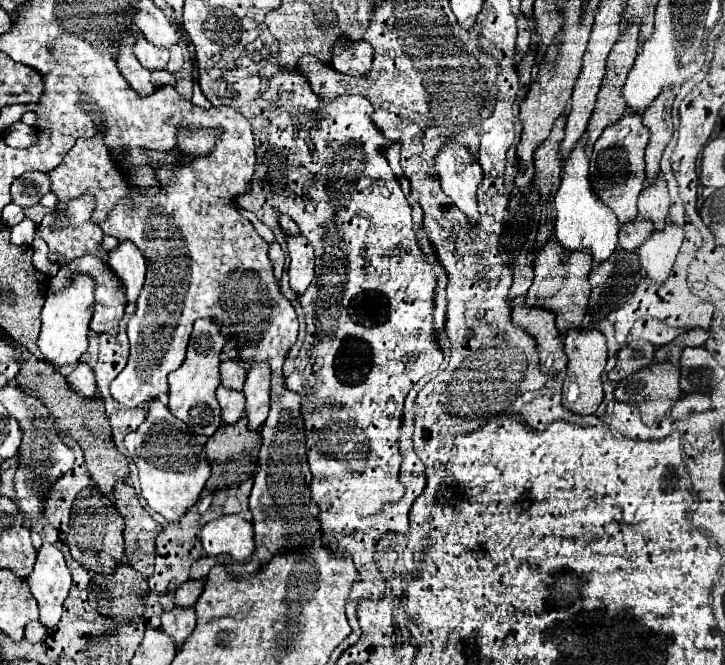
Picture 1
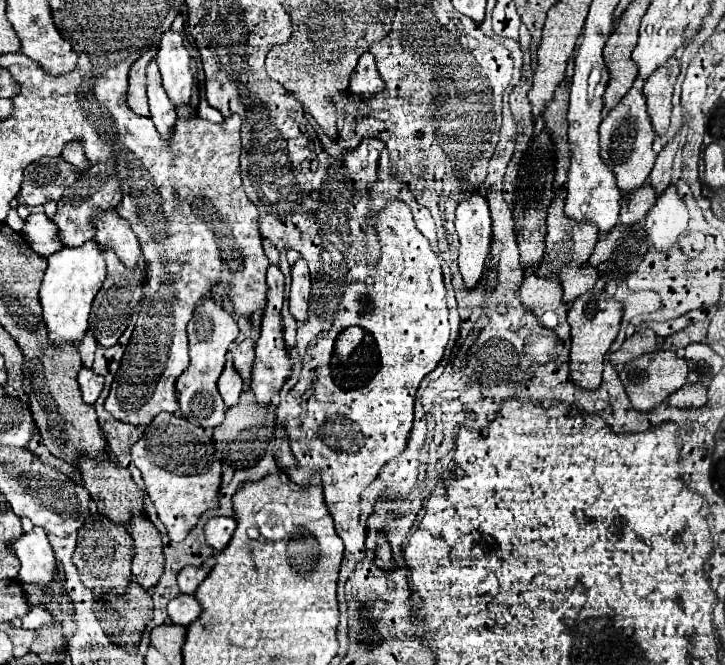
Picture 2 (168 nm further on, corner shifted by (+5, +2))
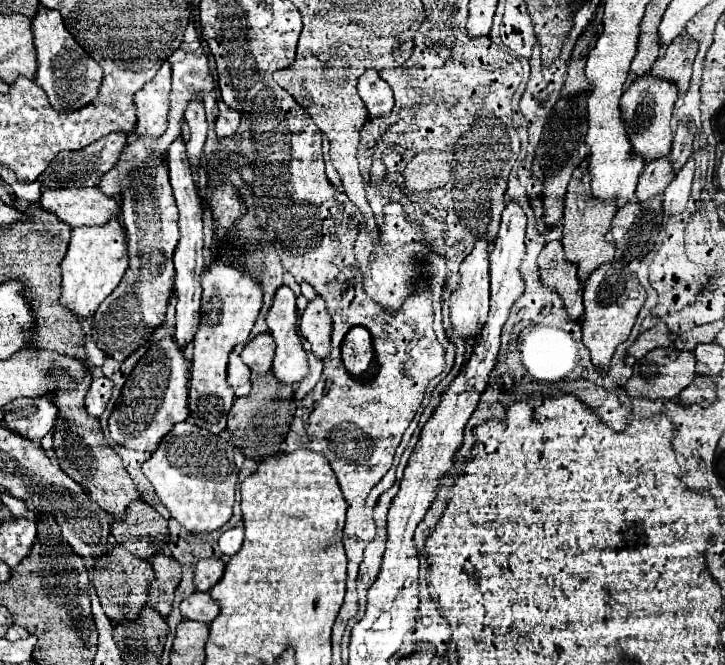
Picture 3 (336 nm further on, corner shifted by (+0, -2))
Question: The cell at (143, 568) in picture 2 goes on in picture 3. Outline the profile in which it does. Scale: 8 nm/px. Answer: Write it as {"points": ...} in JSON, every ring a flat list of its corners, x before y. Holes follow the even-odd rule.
{"points":[[156,554,152,558,152,566,156,578,150,586,150,606,154,606,156,612,162,614,162,618,166,618,172,610,174,590,182,580,180,564,166,554]]}

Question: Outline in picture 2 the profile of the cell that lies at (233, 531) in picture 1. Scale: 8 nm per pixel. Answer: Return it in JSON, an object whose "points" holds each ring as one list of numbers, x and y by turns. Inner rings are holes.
{"points":[[217,516,217,518,211,518,205,528,205,538,207,538,207,544,215,550,215,554,219,554,231,540,233,532,235,532,235,520,231,516]]}

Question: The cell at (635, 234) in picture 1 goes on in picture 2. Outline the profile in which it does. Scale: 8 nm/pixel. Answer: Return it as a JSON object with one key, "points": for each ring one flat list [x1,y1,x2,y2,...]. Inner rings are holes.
{"points":[[643,184,637,192,625,194,621,198,619,222,633,226,633,224,645,220,649,208,653,208,653,200,655,198,657,198,657,194,653,192,653,188,649,188,649,184]]}

